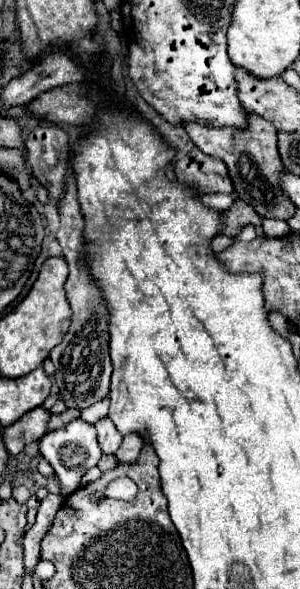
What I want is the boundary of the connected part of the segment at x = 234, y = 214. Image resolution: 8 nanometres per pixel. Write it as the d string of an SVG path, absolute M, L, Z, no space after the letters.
M235 200L233 208L225 210L225 230L223 230L223 234L235 238L237 234L241 234L241 230L245 226L253 224L257 228L257 226L261 226L261 222L263 222L263 218L249 204L245 204L243 200Z

